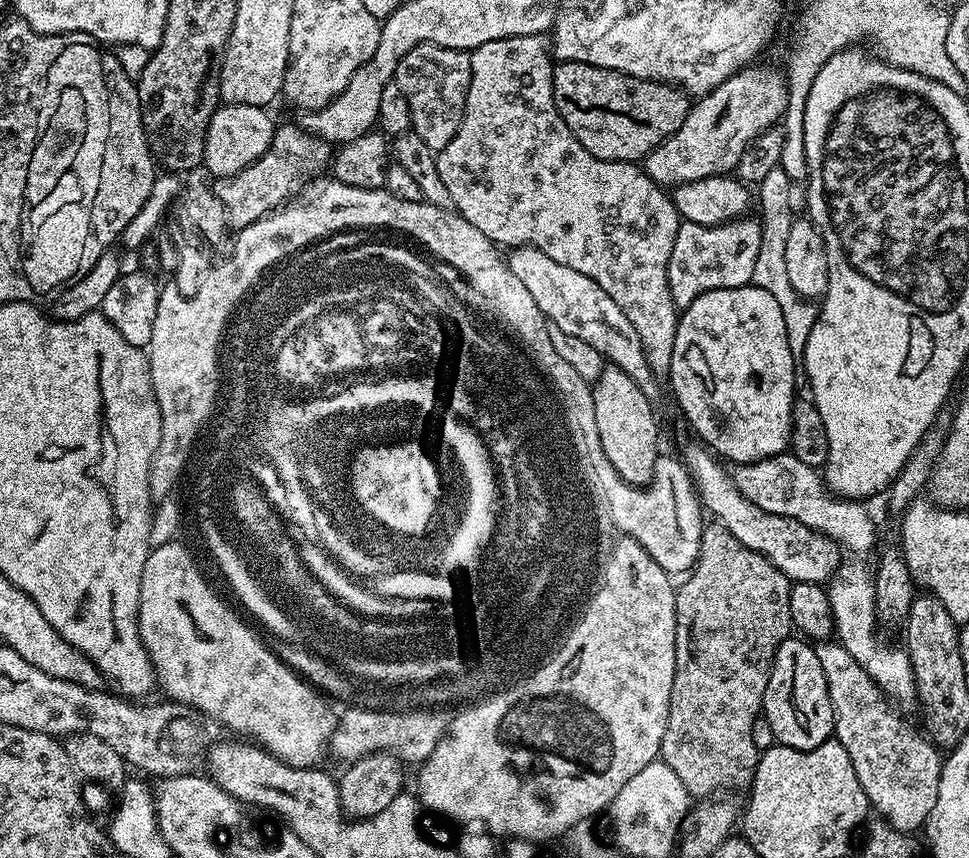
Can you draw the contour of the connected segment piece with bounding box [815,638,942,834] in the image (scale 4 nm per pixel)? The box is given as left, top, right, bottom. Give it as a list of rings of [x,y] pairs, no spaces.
[[[832,638],[821,639],[815,645],[815,649],[818,662],[822,662],[822,674],[826,674],[830,702],[834,706],[834,722],[836,723],[834,739],[842,746],[846,746],[846,754],[850,754],[850,762],[854,762],[854,774],[858,774],[858,782],[862,782],[862,790],[866,794],[871,811],[877,812],[880,815],[877,817],[894,830],[909,834],[919,833],[919,828],[921,831],[927,825],[930,810],[934,810],[934,802],[938,802],[942,756],[937,745],[923,735],[920,737],[899,716],[901,713],[877,686],[874,678],[870,678],[870,674],[866,674],[866,670],[858,666],[850,650],[846,650]]]

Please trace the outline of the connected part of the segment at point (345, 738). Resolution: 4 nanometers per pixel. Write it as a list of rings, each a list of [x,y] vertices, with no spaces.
[[[351,707],[339,717],[337,726],[329,740],[329,749],[345,762],[353,762],[378,752],[393,753],[403,763],[421,764],[428,760],[437,748],[438,742],[447,733],[445,720],[434,710],[414,712],[370,711],[365,708]]]

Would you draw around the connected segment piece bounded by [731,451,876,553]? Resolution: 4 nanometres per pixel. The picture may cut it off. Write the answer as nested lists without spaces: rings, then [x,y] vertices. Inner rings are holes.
[[[791,451],[780,456],[771,456],[753,464],[738,464],[731,469],[732,481],[740,493],[754,506],[770,514],[794,518],[810,530],[830,536],[845,553],[868,552],[876,540],[876,524],[865,505],[859,500],[845,500],[836,495],[817,469],[806,466]]]

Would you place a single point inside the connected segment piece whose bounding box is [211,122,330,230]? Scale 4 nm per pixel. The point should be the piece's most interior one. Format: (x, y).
(294, 159)

